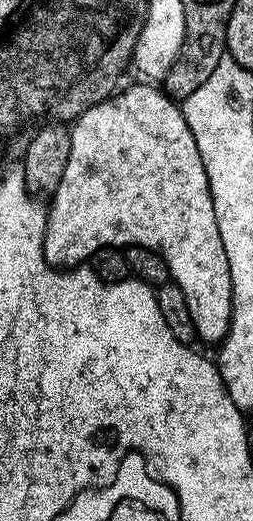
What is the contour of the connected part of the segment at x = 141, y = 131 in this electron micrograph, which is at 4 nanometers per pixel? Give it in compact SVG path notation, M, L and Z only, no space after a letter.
M139 81L136 87L125 87L118 93L112 94L110 99L93 105L88 111L81 112L79 118L70 124L71 148L69 149L69 161L65 165L61 185L57 185L55 194L50 200L50 203L52 202L51 207L49 203L47 231L43 234L43 255L52 267L70 269L86 264L91 256L101 250L102 247L110 247L113 241L119 241L115 239L123 239L122 246L124 248L148 247L149 250L155 251L165 260L170 278L179 286L181 293L185 293L185 305L189 305L189 313L193 317L196 336L200 340L204 339L207 343L222 344L224 337L227 336L227 330L231 328L229 261L225 261L225 245L221 245L221 233L217 233L217 217L213 213L213 201L209 193L209 181L205 173L205 165L201 161L201 153L197 153L197 141L193 141L193 133L185 121L182 106L172 99L166 90L155 85L148 85L143 81Z

